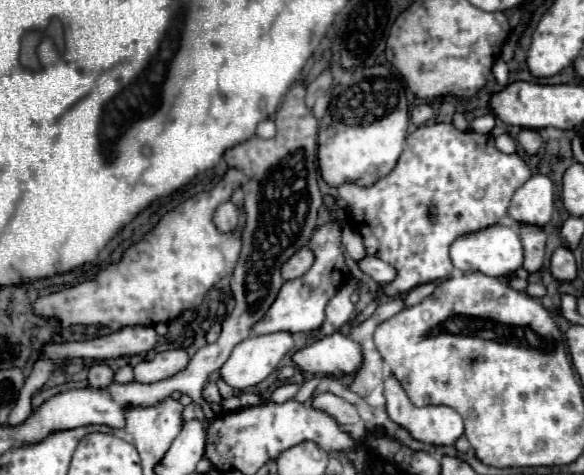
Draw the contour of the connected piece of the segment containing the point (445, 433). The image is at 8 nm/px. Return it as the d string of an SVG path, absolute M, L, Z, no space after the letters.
M388 377L384 381L384 395L386 395L386 409L388 409L390 419L394 423L398 423L400 427L404 427L414 439L418 439L422 443L430 443L430 445L454 445L464 435L462 417L452 407L444 407L444 405L416 407L416 405L412 405L408 395L404 393L402 385L394 377Z

